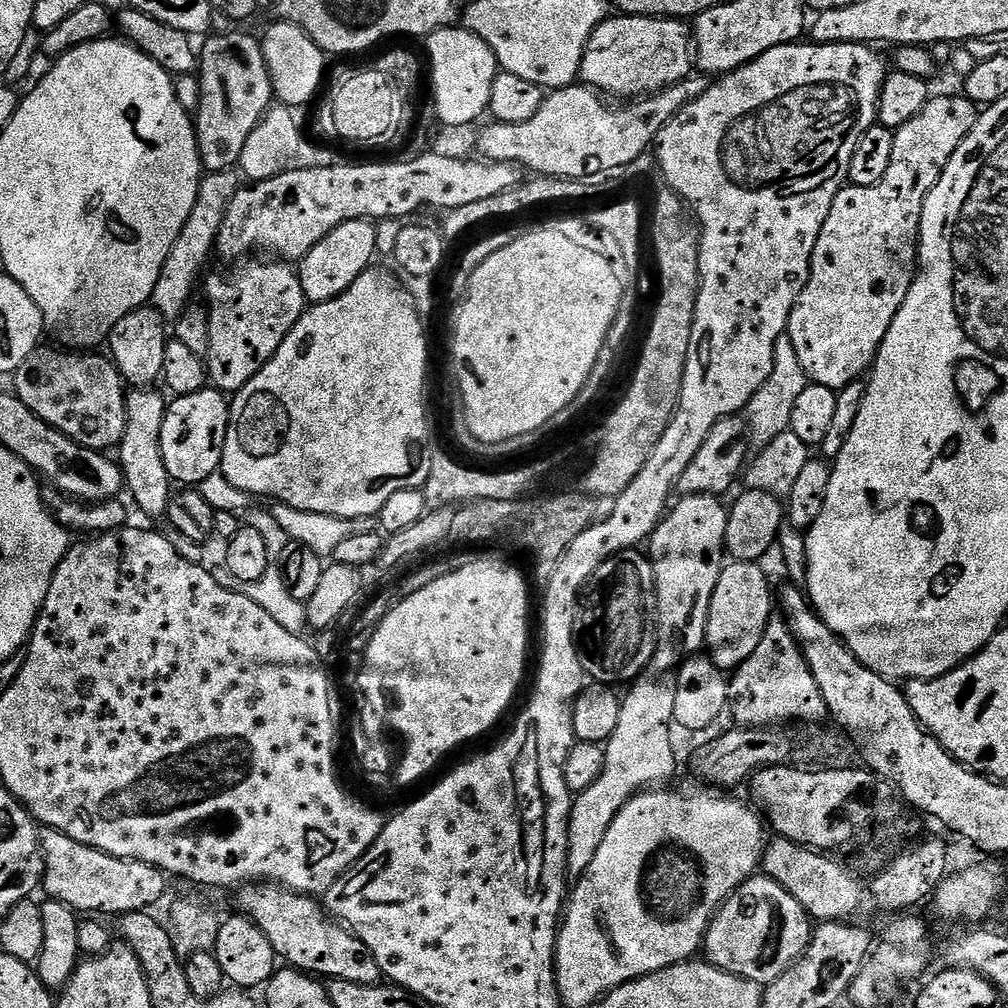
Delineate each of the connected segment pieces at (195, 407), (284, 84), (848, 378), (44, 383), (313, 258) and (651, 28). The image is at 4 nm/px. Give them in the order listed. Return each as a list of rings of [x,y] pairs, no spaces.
[[[205,386],[194,394],[175,397],[167,405],[160,439],[162,462],[166,462],[168,476],[177,485],[200,486],[203,480],[211,481],[221,471],[229,411],[229,397],[211,386]]]
[[[288,21],[274,22],[260,38],[263,58],[271,76],[273,97],[288,107],[299,108],[317,92],[324,74],[326,54],[300,27]]]
[[[963,94],[933,95],[906,126],[895,129],[894,154],[890,157],[886,178],[865,188],[845,186],[834,198],[834,206],[830,206],[830,214],[826,214],[814,246],[810,278],[790,314],[786,333],[790,342],[794,342],[798,362],[802,362],[802,370],[806,370],[811,383],[839,390],[861,379],[876,363],[890,322],[894,322],[894,314],[898,314],[902,302],[906,302],[906,294],[910,294],[910,286],[916,281],[922,206],[954,150],[958,150],[966,134],[970,134],[977,115],[977,105]]]
[[[41,346],[14,374],[16,397],[42,422],[57,428],[74,442],[97,450],[115,449],[126,430],[126,384],[107,355]]]
[[[351,220],[338,230],[330,230],[310,254],[298,264],[304,299],[309,305],[330,302],[338,298],[366,269],[373,267],[376,256],[376,224],[370,220]]]
[[[609,15],[586,42],[579,79],[601,94],[624,98],[650,96],[686,79],[694,68],[694,32],[684,24],[680,18]]]

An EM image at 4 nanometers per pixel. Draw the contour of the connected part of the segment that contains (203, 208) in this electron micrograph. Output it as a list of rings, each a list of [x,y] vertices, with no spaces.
[[[232,170],[208,172],[201,179],[198,202],[194,202],[194,210],[190,210],[190,218],[186,218],[186,226],[182,226],[182,234],[178,234],[178,242],[174,242],[166,263],[162,265],[162,274],[158,274],[158,283],[154,285],[150,304],[162,313],[165,321],[174,322],[193,303],[192,291],[196,288],[196,279],[199,278],[208,255],[213,255],[222,222],[226,222],[226,210],[230,210],[230,202],[234,202],[234,194],[238,194],[241,187],[241,177]]]

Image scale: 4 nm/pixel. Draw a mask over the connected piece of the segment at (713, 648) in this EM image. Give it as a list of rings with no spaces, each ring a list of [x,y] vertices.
[[[728,562],[720,569],[714,598],[710,598],[710,614],[706,622],[704,643],[706,655],[725,670],[739,668],[762,642],[766,626],[774,619],[774,588],[768,585],[768,576],[756,562]]]

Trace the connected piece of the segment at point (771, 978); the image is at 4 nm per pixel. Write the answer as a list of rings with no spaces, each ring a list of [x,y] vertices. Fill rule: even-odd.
[[[751,876],[710,922],[702,956],[723,972],[761,986],[775,982],[812,943],[814,921],[778,882],[769,876]]]

